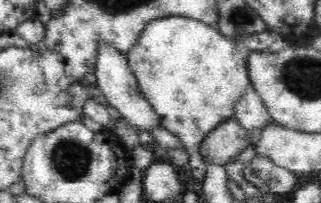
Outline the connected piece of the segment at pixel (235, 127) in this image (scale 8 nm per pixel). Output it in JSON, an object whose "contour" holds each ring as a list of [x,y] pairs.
{"contour":[[[229,118],[210,131],[200,143],[198,153],[207,164],[220,166],[233,162],[235,157],[251,146],[249,130],[243,128],[237,118]]]}

